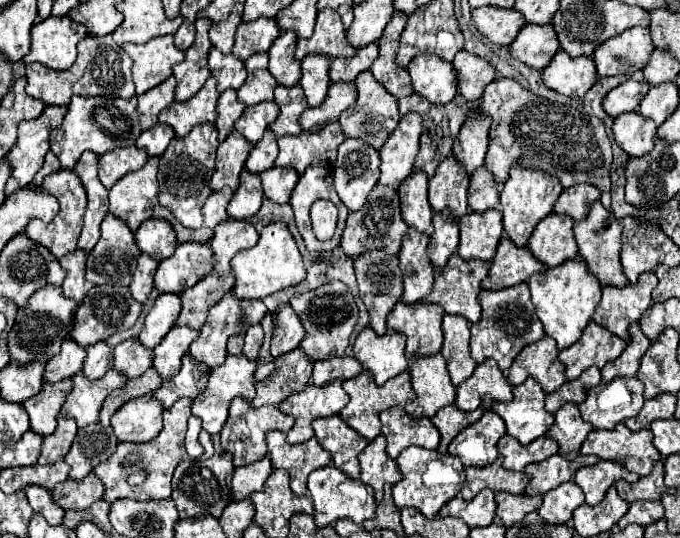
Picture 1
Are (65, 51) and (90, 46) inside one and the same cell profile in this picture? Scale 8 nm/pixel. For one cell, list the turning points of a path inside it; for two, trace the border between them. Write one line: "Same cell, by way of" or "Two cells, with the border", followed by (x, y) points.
Two cells, with the border (41, 64), (52, 68), (52, 70), (68, 70), (76, 61), (78, 55), (77, 45), (80, 43), (80, 40), (83, 40), (88, 35)

